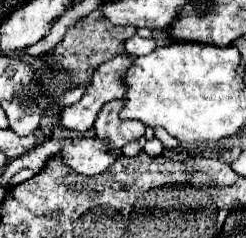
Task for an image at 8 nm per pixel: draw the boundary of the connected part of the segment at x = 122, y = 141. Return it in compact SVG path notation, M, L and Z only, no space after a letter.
M113 100L113 102L105 104L93 124L97 138L107 140L117 150L121 150L125 144L145 136L145 124L141 124L139 120L121 120L119 118L121 106L125 106L123 100Z

